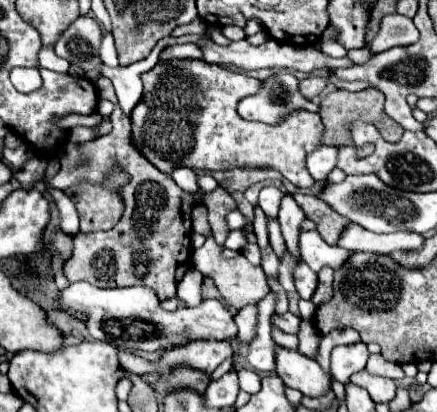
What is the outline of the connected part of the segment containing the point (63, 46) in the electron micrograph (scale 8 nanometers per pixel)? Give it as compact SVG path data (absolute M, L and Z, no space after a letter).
M80 16L68 26L68 30L56 42L54 50L60 58L68 60L70 64L80 66L86 76L92 74L92 78L88 80L96 84L96 80L102 76L100 42L102 42L102 30L98 22L94 18Z

